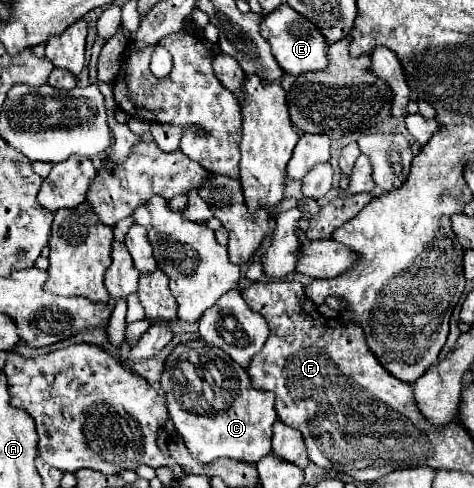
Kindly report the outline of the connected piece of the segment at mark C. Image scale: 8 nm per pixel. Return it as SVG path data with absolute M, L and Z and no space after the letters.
M204 340L178 344L166 358L160 386L166 394L174 428L182 436L192 458L202 462L202 466L216 458L256 464L270 454L270 434L276 422L274 394L254 390L246 370L224 350Z

